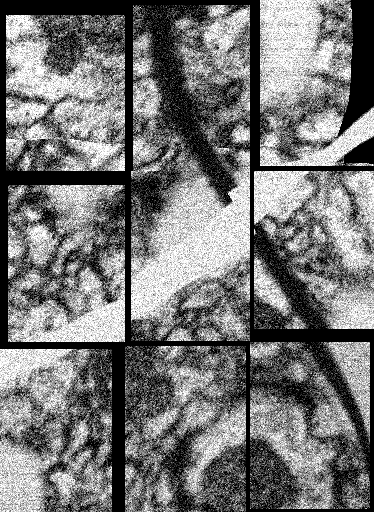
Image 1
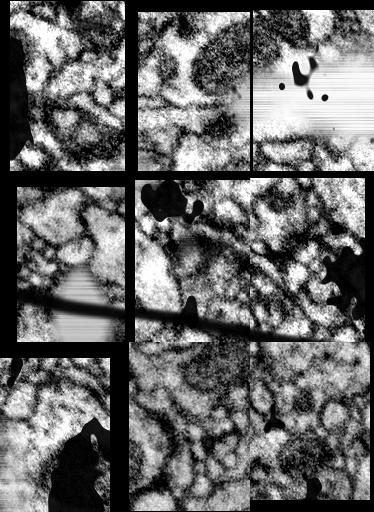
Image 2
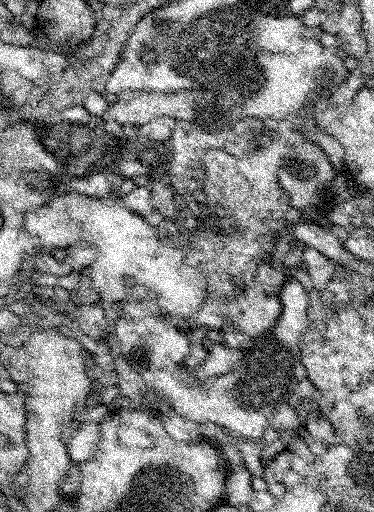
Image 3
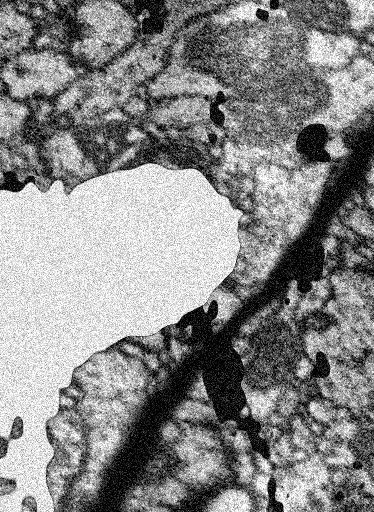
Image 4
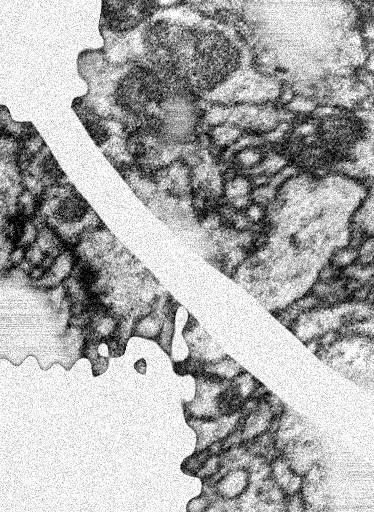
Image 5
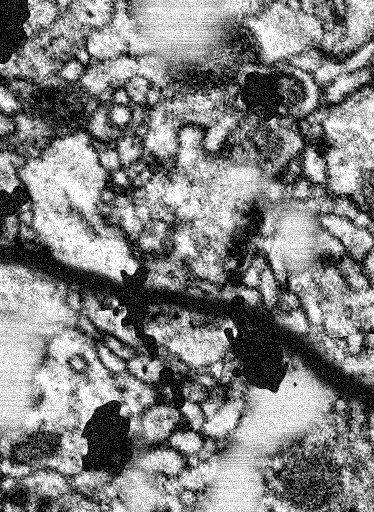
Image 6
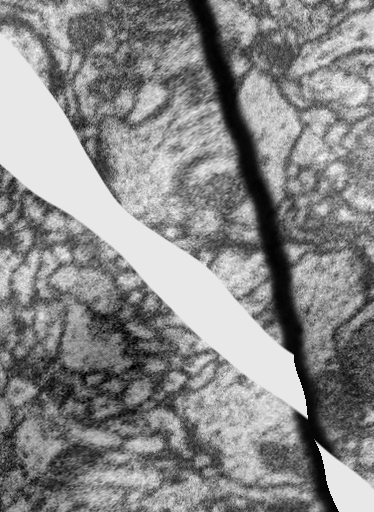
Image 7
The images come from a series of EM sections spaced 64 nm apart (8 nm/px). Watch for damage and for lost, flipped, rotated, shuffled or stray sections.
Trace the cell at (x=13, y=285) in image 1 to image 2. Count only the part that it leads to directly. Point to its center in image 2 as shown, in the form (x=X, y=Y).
(x=295, y=328)

